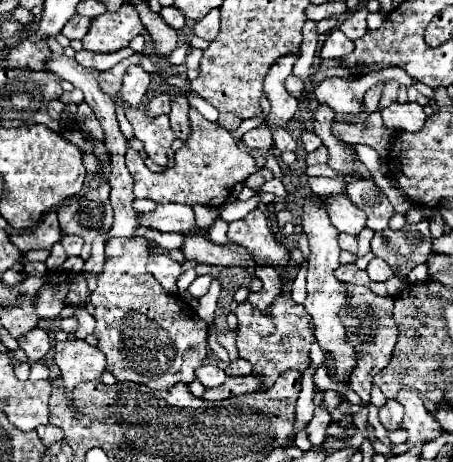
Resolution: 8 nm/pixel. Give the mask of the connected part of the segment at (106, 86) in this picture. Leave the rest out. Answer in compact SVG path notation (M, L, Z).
M135 54L111 67L109 71L103 71L103 73L99 75L99 89L101 89L103 93L107 93L111 99L117 99L117 95L119 95L119 91L121 91L123 75L127 67L131 64L140 63L141 61L138 55Z

